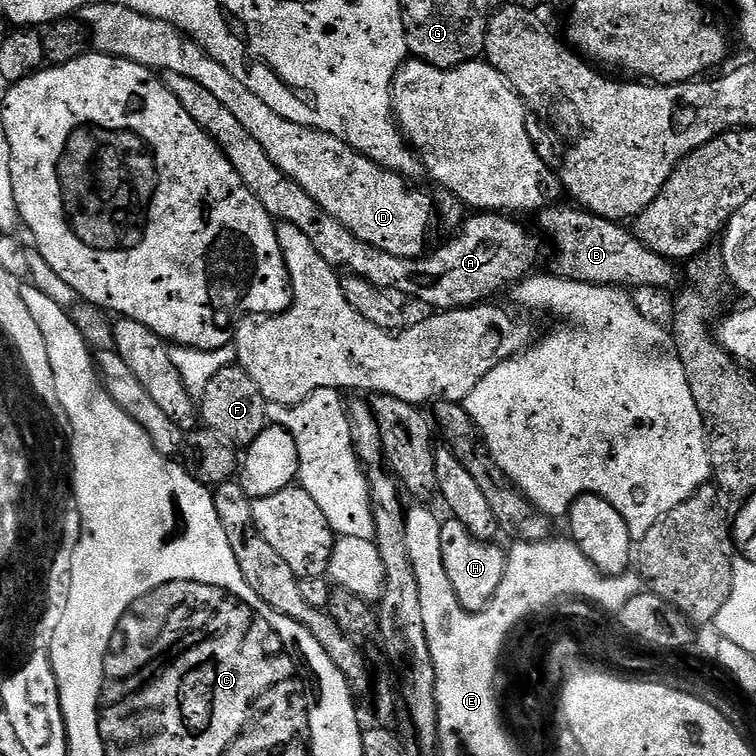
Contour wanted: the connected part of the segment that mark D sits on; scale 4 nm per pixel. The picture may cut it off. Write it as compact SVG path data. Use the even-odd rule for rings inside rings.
M93 2L80 9L78 19L90 33L91 47L102 55L138 62L138 66L146 66L157 74L182 74L210 90L210 94L214 94L214 98L218 98L218 102L242 122L243 128L254 134L270 162L274 162L282 174L298 182L298 186L302 186L302 190L306 190L306 194L310 194L330 218L338 218L350 234L398 258L415 260L425 255L432 212L434 216L434 200L432 204L426 193L411 188L405 177L378 166L354 151L345 140L334 138L334 134L282 118L282 114L270 110L250 86L234 78L234 74L230 74L230 70L226 70L226 66L214 59L199 42L185 36L170 22L138 14L138 10L118 6L115 2Z

